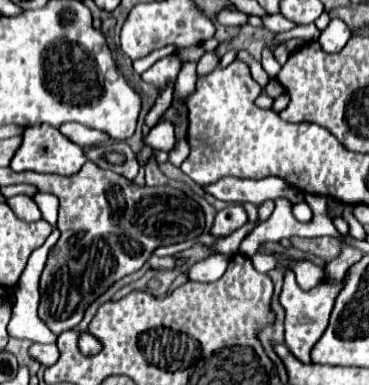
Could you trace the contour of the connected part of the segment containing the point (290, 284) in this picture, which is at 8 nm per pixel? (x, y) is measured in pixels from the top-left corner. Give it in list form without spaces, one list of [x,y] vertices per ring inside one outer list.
[[[286,271],[284,275],[284,287],[280,293],[280,303],[286,309],[286,347],[292,351],[292,355],[304,363],[310,363],[310,349],[314,347],[314,343],[322,337],[326,325],[328,325],[328,317],[334,305],[334,299],[340,291],[342,283],[330,283],[330,281],[322,281],[320,285],[316,285],[310,291],[302,291],[296,283],[296,277],[292,271]]]

